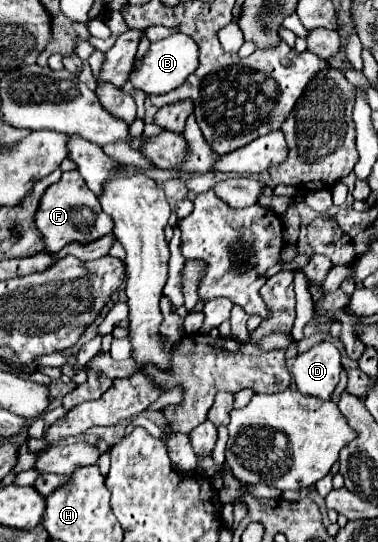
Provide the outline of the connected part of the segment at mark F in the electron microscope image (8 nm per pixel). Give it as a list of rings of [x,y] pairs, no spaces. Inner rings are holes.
[[[78,171],[62,173],[62,179],[46,189],[40,199],[34,223],[44,237],[44,253],[48,255],[56,255],[68,243],[88,243],[112,233],[112,219],[102,211],[98,197],[86,187]]]

